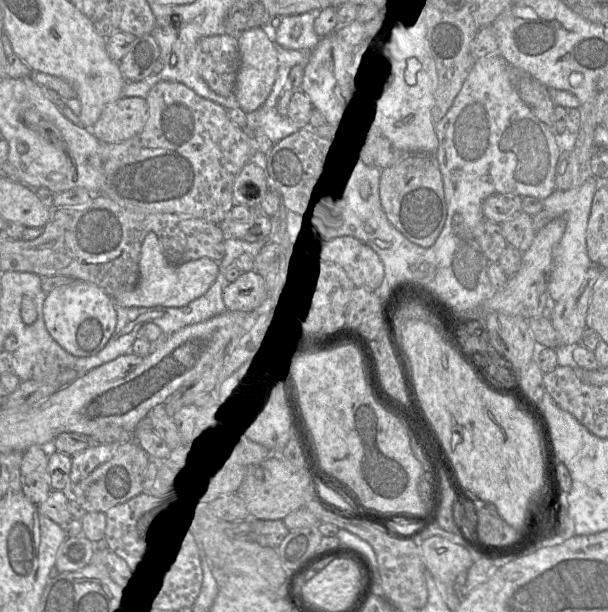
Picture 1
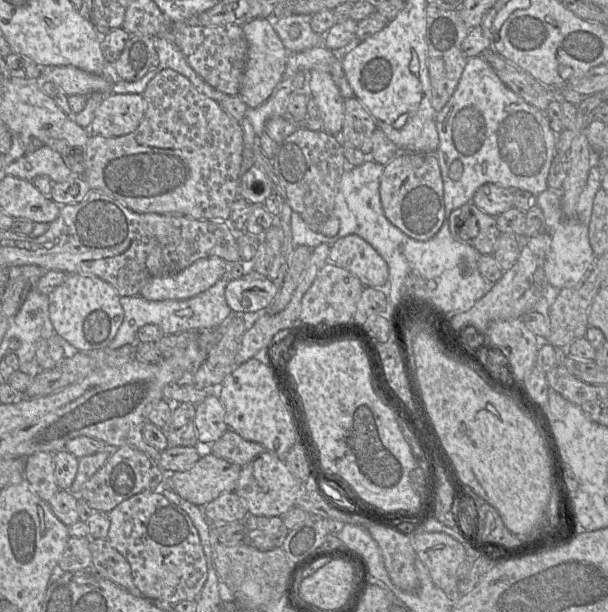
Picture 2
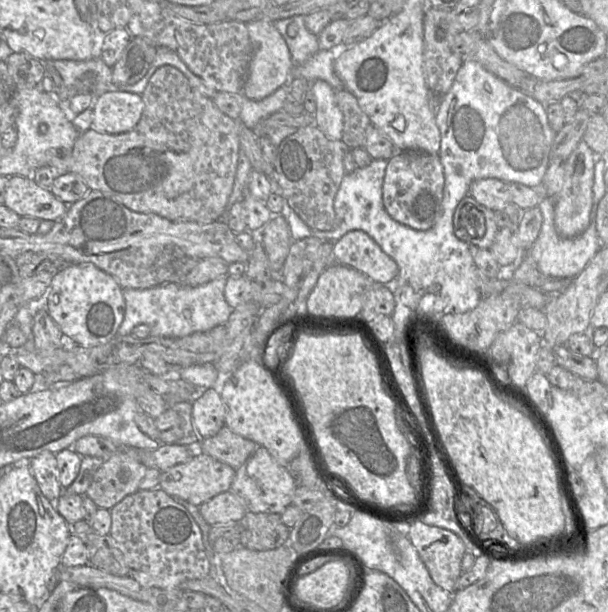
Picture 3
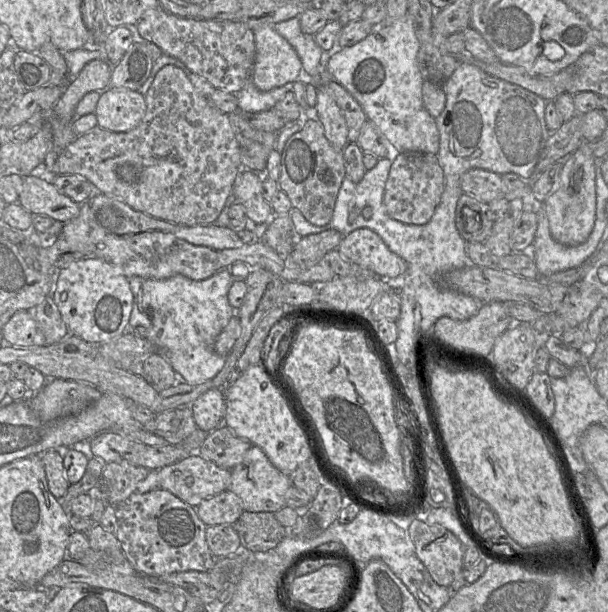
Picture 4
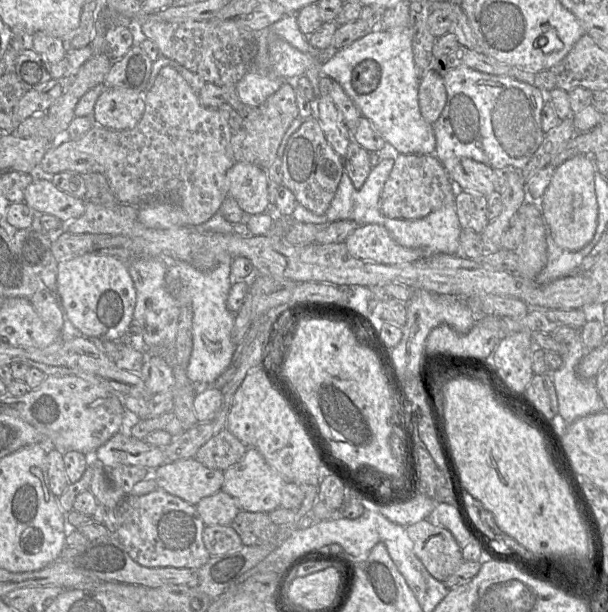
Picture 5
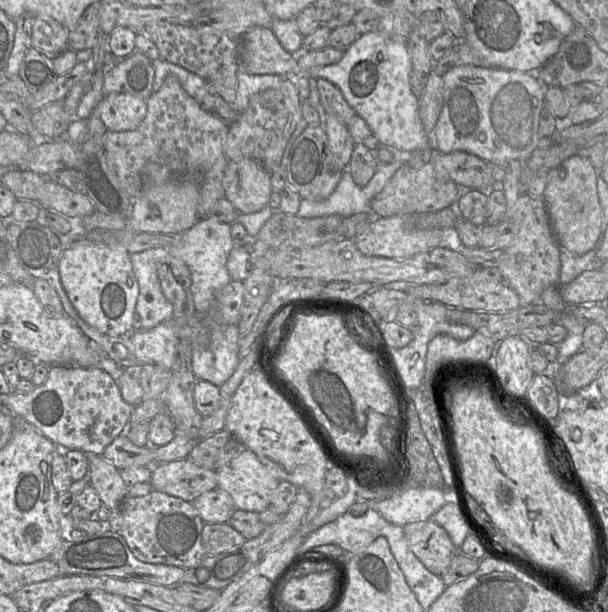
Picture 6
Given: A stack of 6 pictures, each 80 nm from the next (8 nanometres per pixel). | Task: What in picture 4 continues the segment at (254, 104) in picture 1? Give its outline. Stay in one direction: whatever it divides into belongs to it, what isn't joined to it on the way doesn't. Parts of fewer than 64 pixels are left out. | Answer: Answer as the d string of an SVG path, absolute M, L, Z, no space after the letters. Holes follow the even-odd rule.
M273 25L261 26L253 31L255 61L251 81L260 91L292 84L304 77L297 52Z

